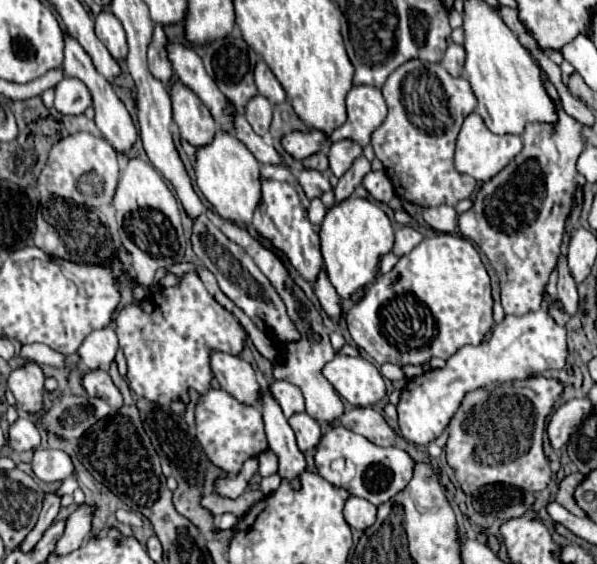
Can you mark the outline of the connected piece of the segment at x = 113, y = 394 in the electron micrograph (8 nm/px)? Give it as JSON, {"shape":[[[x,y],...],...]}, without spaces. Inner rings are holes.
{"shape":[[[89,370],[89,372],[83,374],[81,382],[83,382],[83,388],[87,390],[87,396],[91,396],[91,398],[99,396],[105,402],[109,402],[111,408],[115,408],[115,410],[121,408],[121,404],[123,404],[121,392],[115,388],[115,384],[111,382],[107,372],[103,372],[103,370]]]}

